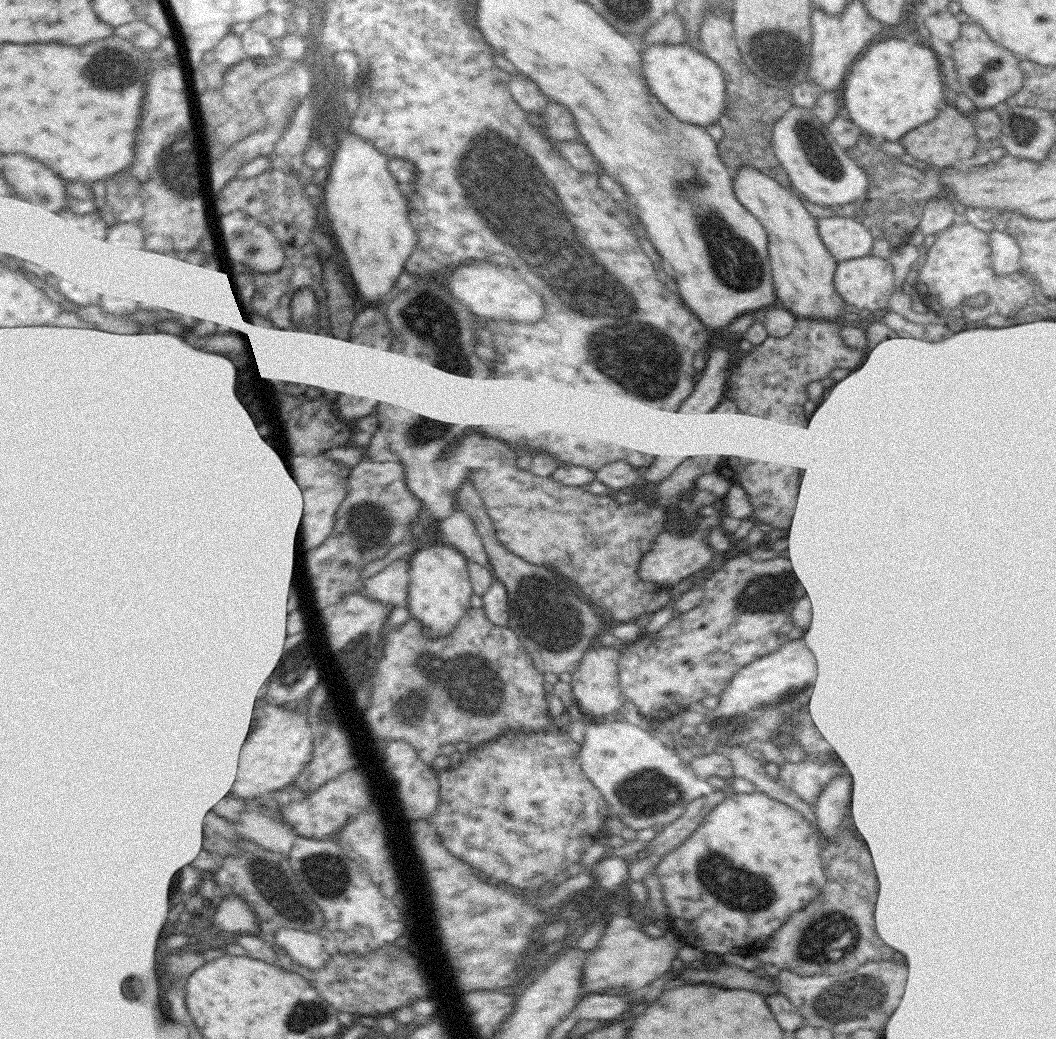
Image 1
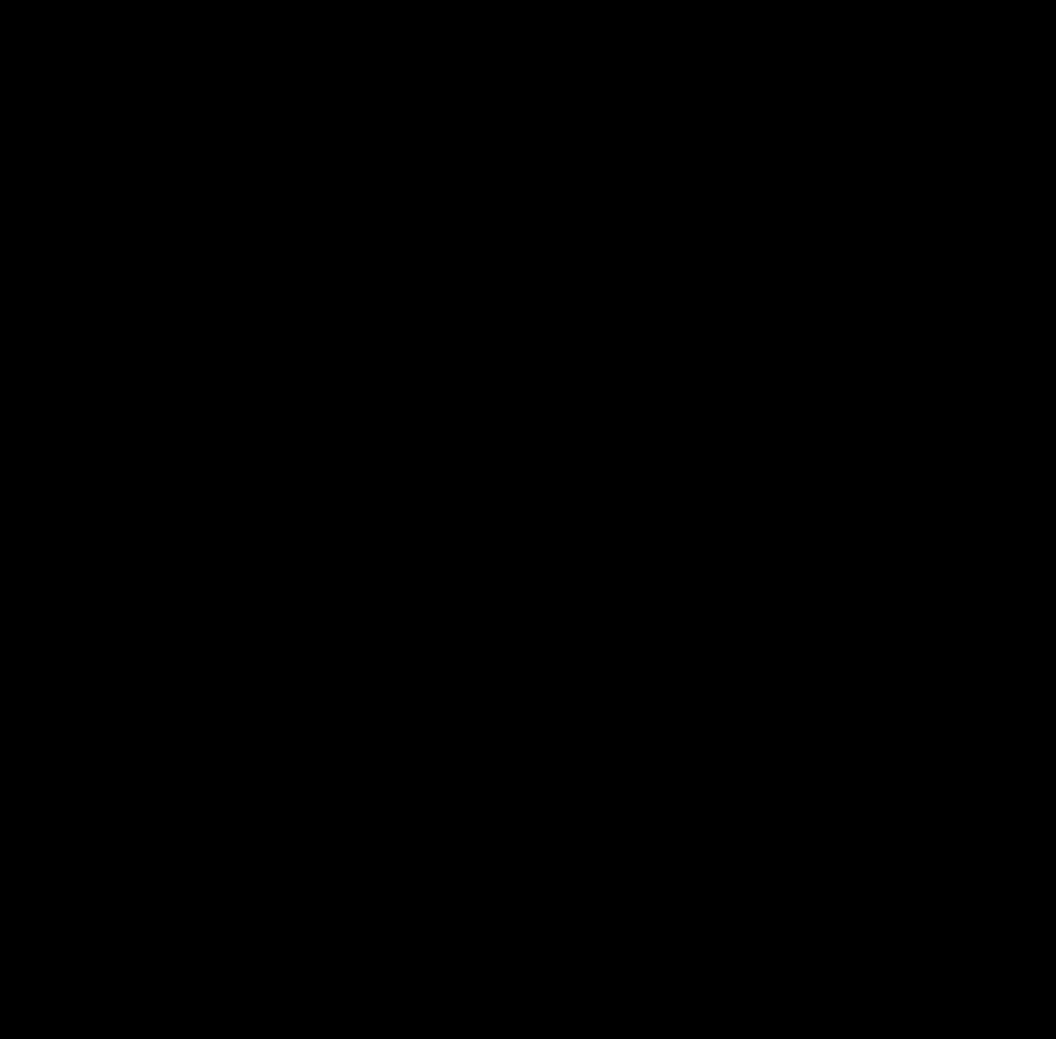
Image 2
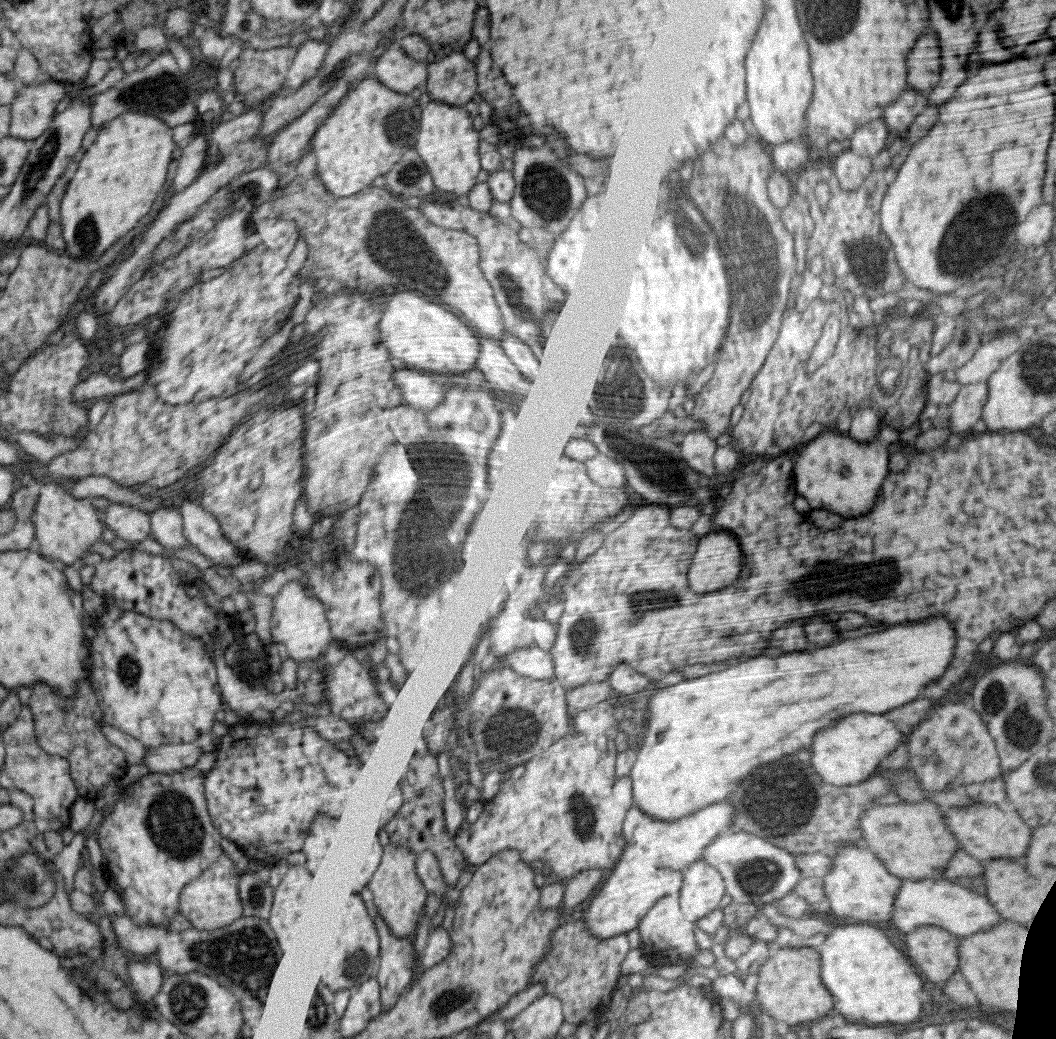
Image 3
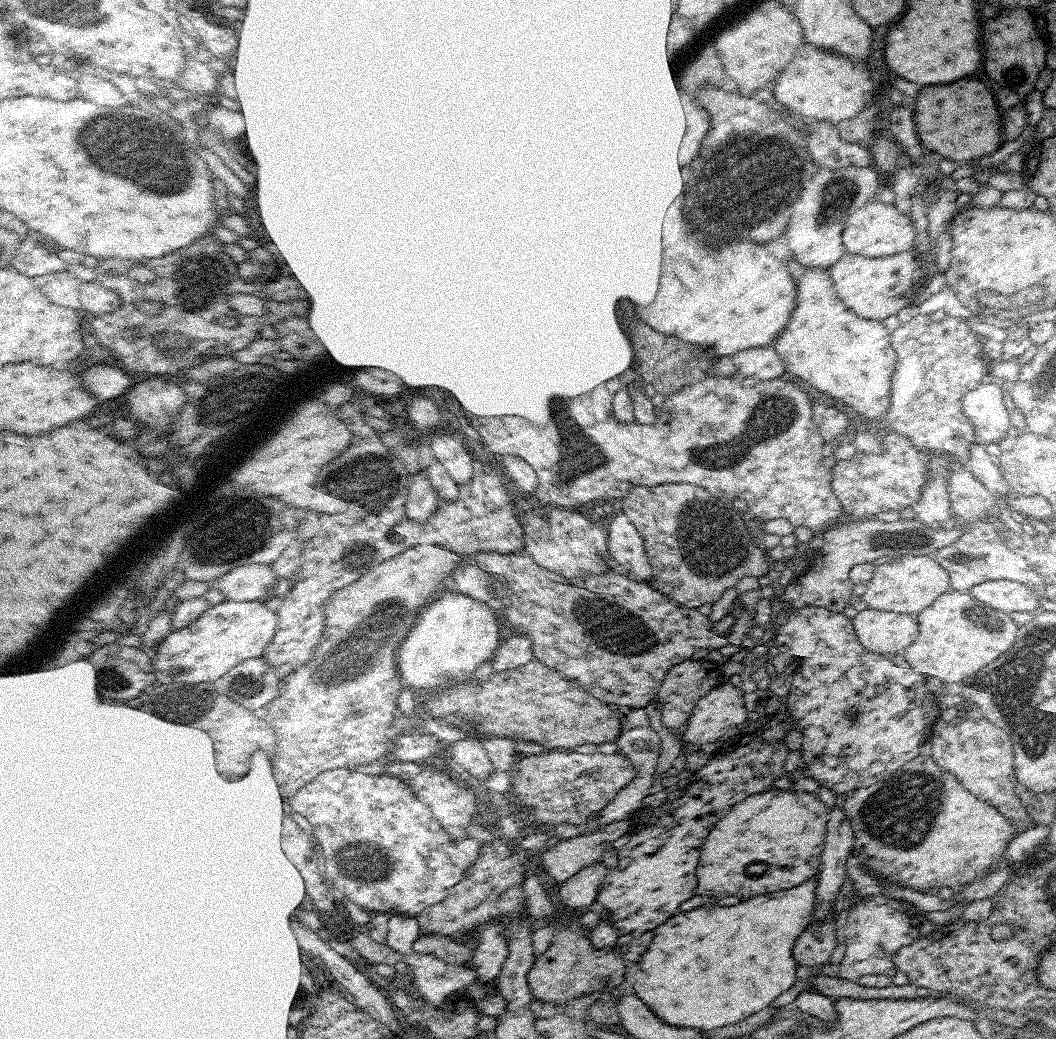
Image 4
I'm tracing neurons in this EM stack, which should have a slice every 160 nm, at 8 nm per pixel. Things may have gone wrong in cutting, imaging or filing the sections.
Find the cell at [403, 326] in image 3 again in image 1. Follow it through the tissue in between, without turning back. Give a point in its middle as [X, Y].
[440, 588]

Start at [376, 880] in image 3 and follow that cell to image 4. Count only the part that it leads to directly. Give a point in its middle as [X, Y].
[906, 585]

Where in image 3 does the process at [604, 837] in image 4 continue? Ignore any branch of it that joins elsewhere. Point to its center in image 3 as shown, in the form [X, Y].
[166, 527]

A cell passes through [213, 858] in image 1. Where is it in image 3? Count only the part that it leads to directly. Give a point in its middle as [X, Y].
[309, 59]

